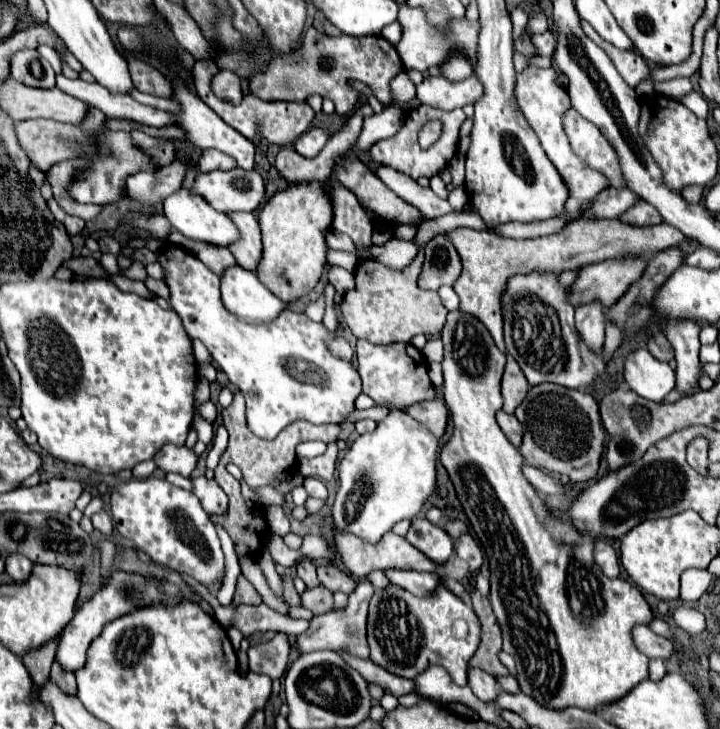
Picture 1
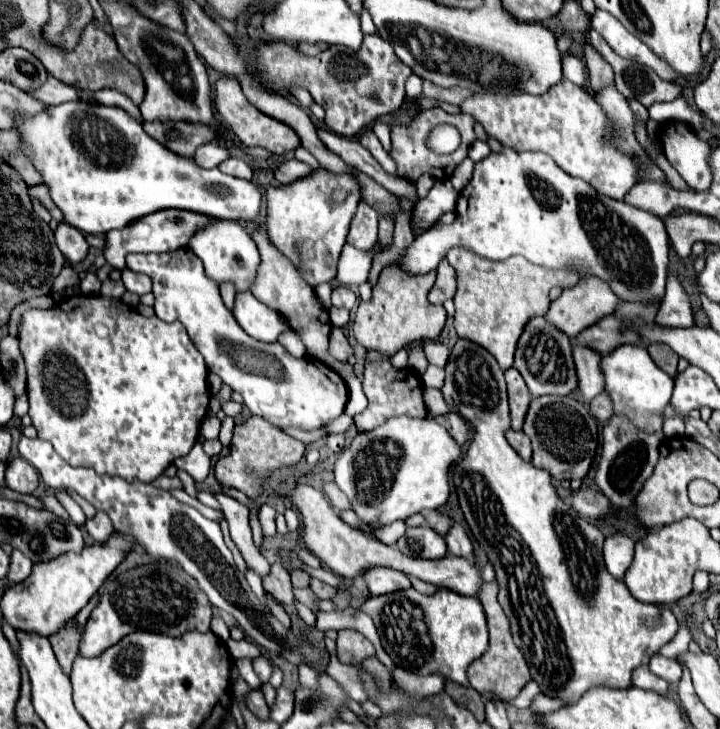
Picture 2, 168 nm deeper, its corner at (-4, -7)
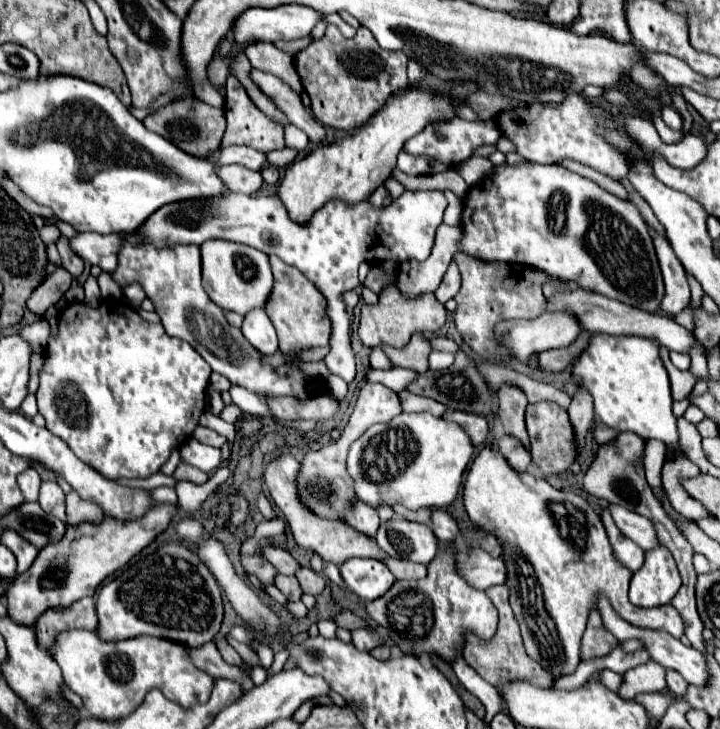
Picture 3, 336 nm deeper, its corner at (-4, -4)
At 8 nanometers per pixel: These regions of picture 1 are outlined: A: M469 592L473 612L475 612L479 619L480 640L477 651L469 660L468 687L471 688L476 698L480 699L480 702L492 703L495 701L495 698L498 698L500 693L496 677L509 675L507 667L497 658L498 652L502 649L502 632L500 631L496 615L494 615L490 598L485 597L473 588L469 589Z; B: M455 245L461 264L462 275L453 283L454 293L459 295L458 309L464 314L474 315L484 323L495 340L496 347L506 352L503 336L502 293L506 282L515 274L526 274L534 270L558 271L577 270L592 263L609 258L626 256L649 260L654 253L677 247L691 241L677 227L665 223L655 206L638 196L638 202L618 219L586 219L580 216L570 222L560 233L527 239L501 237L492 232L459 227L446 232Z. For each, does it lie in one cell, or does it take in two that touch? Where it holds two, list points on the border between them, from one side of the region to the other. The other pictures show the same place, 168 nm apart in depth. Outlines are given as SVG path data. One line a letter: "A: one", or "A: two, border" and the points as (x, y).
A: two, border (469, 669), (481, 669), (495, 677)
B: two, border (617, 219), (627, 224), (635, 225), (663, 222)

